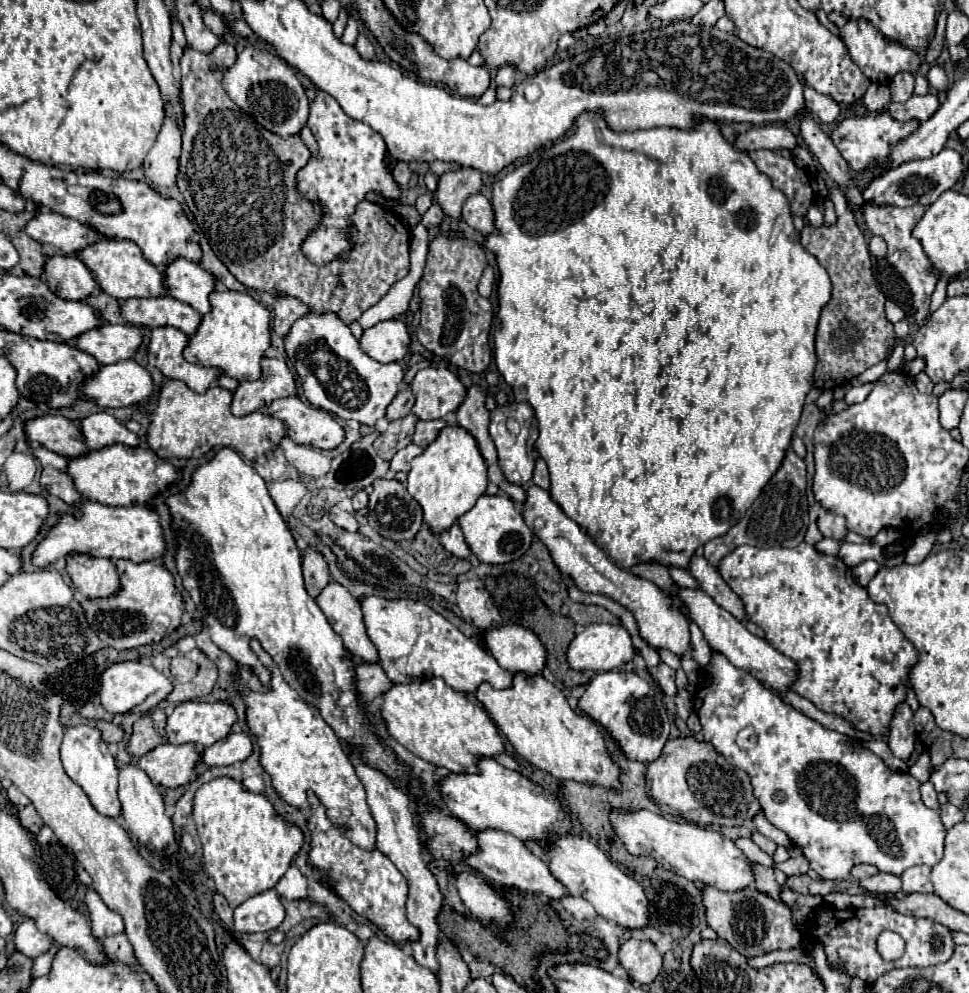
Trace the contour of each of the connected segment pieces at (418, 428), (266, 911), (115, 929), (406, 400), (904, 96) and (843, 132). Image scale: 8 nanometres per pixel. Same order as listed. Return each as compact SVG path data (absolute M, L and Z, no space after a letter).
M427 420L427 422L417 422L415 424L415 434L413 434L413 444L421 446L421 448L427 448L439 434L439 430L447 426L445 422L441 420Z
M275 890L261 892L235 908L235 930L241 934L275 930L285 918L283 904Z
M89 890L87 892L85 904L89 908L91 928L93 928L93 934L97 938L105 938L105 936L113 936L113 934L121 934L123 932L123 920L121 920L121 916L115 914L115 912L111 912L99 900L99 894L95 890Z
M403 388L403 390L393 398L393 402L389 404L385 418L387 418L389 422L391 422L391 420L405 418L405 416L411 412L413 402L415 402L415 396L411 394L411 390L409 390L409 388Z
M899 72L889 88L891 88L891 96L893 96L893 102L905 102L911 98L913 94L913 84L915 84L915 76L911 72Z
M887 110L879 112L879 114L865 114L865 116L851 116L841 120L833 132L831 132L831 140L833 144L839 148L839 152L843 154L843 158L849 162L853 172L863 172L867 170L871 164L877 164L881 168L885 168L891 162L891 150L897 142L901 142L903 138L907 138L909 134L913 134L919 128L917 120L893 120L893 116L889 116Z

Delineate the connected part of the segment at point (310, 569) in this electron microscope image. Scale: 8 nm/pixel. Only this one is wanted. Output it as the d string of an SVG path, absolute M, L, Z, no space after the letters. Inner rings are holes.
M307 546L303 550L303 578L307 592L315 598L321 588L329 582L329 570L327 570L327 560L321 552L317 552L313 546Z

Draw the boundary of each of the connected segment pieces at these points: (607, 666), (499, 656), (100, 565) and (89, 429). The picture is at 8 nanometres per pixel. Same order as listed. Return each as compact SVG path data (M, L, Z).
M589 624L571 640L565 656L575 670L609 672L619 670L633 654L631 636L621 624Z
M501 624L481 632L481 642L501 668L509 672L541 674L545 668L545 648L539 638L519 624Z
M69 554L67 574L73 586L87 598L105 598L119 590L119 578L113 560L89 554Z
M97 412L81 420L79 424L85 446L89 450L101 450L111 444L127 444L127 446L137 446L139 436L129 432L117 418L113 418L107 412Z

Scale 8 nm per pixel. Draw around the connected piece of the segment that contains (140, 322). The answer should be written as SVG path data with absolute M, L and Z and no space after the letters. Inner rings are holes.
M171 296L157 298L129 298L119 304L121 316L133 326L173 326L191 336L201 320L201 314L189 304L179 302Z

